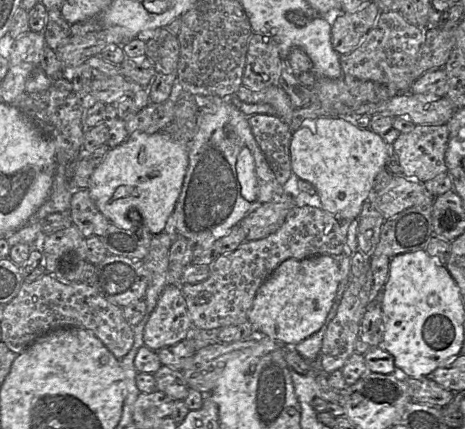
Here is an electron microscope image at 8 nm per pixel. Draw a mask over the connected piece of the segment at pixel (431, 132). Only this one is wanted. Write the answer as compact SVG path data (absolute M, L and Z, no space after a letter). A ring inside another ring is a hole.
M447 124L416 125L413 130L400 133L392 144L394 152L403 170L403 176L424 183L442 173L448 172L445 153L449 140Z

